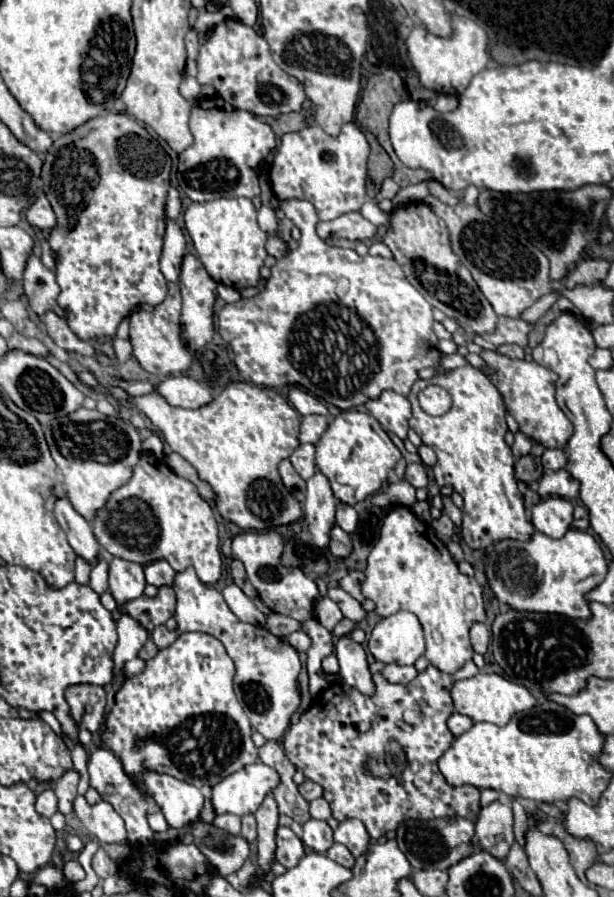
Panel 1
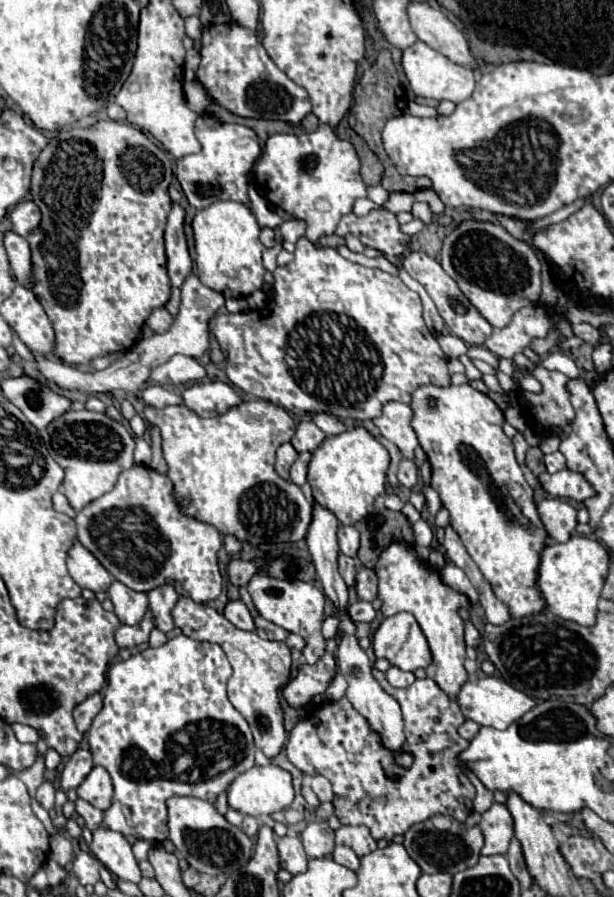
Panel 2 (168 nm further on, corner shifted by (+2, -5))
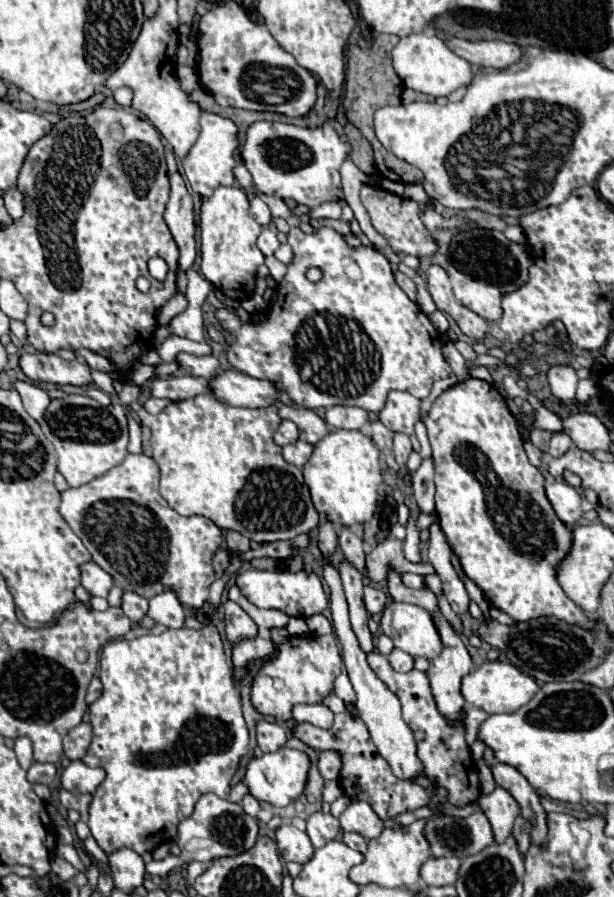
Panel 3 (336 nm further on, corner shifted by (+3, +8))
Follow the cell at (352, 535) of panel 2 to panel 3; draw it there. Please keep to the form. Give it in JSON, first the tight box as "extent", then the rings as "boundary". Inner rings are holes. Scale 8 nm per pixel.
{"extent":[339,528,365,574],"boundary":[[[349,528],[339,530],[339,548],[343,550],[345,560],[349,560],[361,574],[365,574],[365,552],[363,552],[363,540],[357,538]]]}

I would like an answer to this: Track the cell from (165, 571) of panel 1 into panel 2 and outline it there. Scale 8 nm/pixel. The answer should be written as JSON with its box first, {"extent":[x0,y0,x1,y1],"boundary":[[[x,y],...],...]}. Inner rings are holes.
{"extent":[148,585,178,633],"boundary":[[[160,585],[158,589],[152,589],[148,593],[148,599],[150,599],[150,609],[152,609],[152,615],[154,615],[154,625],[168,633],[170,629],[174,629],[174,623],[172,623],[172,607],[176,605],[178,601],[178,593],[174,591],[172,585]]]}

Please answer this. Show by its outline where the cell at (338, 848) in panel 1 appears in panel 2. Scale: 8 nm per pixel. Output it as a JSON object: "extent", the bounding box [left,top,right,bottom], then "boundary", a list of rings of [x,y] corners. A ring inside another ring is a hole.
{"extent":[332,845,360,871],"boundary":[[[338,845],[338,847],[334,849],[332,857],[334,857],[334,861],[338,861],[340,865],[344,865],[344,867],[348,867],[348,869],[352,869],[352,871],[356,871],[358,865],[360,865],[360,859],[356,857],[356,853],[354,853],[350,847],[344,847],[344,845]]]}

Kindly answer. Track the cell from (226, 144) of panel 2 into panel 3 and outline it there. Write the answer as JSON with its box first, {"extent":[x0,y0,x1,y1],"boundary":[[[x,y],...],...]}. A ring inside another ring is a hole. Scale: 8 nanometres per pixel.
{"extent":[183,112,239,198],"boundary":[[[201,112],[201,134],[195,146],[191,148],[191,152],[187,154],[187,158],[183,158],[183,170],[191,188],[199,192],[203,198],[209,198],[215,188],[233,186],[235,184],[233,152],[237,150],[237,146],[239,146],[237,126],[231,120],[211,114],[211,112]]]}

